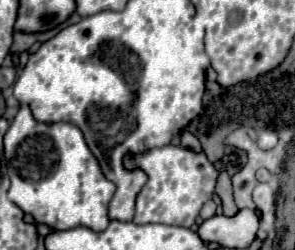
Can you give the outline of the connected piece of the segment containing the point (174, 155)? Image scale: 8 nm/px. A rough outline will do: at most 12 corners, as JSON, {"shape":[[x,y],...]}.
{"shape":[[163,146],[125,162],[149,174],[137,224],[191,228],[215,190],[205,154]]}

